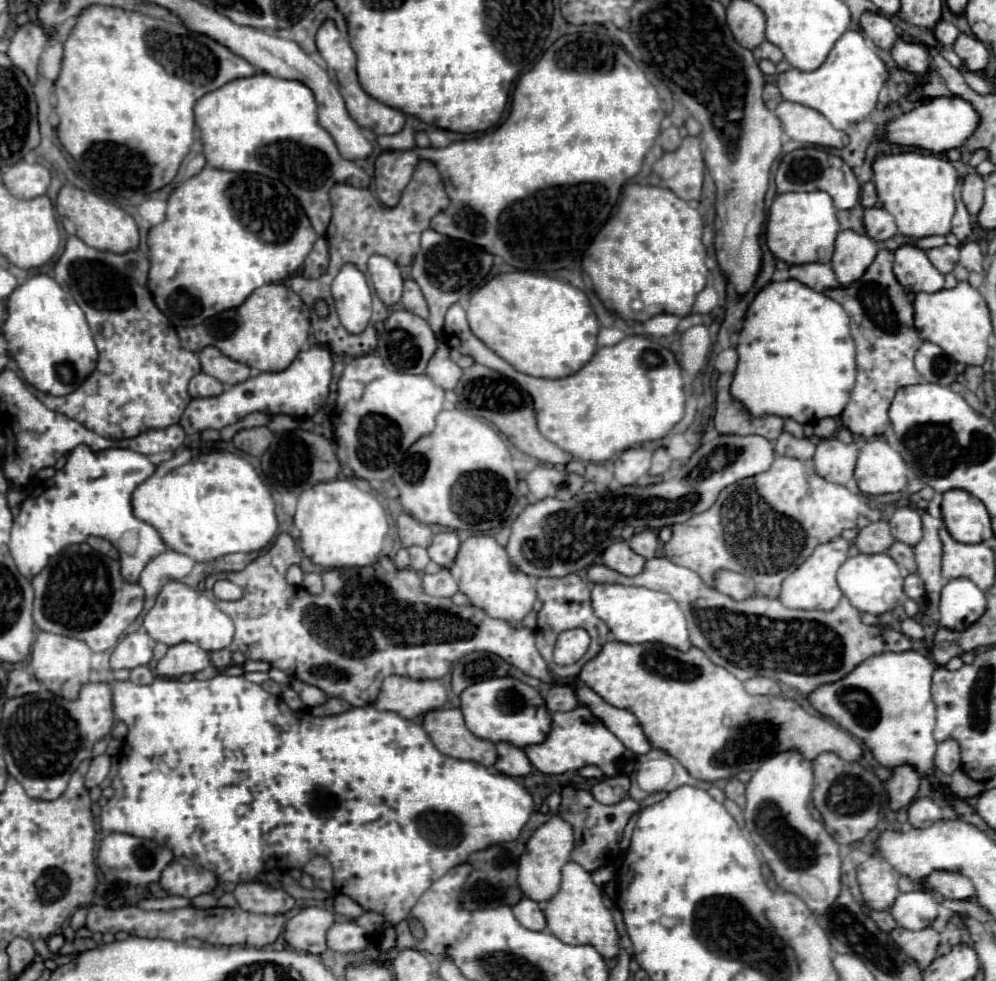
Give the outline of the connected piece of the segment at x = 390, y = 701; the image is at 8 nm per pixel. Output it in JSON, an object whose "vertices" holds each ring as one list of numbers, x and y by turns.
{"vertices":[[391,675,383,681,379,697,373,707,379,711,393,711,405,719,419,719,427,711,441,709,447,703,447,691,439,681,415,681,409,677]]}

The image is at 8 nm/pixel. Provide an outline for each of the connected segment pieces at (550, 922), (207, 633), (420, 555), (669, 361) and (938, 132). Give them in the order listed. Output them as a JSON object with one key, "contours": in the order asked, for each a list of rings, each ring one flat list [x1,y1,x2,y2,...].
{"contours":[[[569,861,563,867,563,879,559,893,547,903,545,907,545,919,547,929,557,939,561,939,567,945,593,945,605,959,613,959,619,953,619,933,617,932,612,910,604,904,606,895,591,879,591,873,587,873,579,863]],[[169,581,161,589,153,609,145,615,143,627,155,641,165,643,169,647,189,641,203,647,209,653,225,649,233,639,233,621,223,611,219,611,217,605,211,599,207,599,201,591,189,589,181,581]],[[409,547,409,555,411,555,411,569,423,571,427,567,427,563,429,563,427,549,423,549,423,547]],[[459,303,449,307,445,315,445,337,459,353,473,357,479,365,501,371,501,375,509,375,509,379,525,387,533,395,541,433,581,461,603,463,631,447,663,439,685,415,683,377,675,355,643,335,625,337,621,329,603,327,593,359,581,371,563,379,539,379,515,371,473,335]],[[937,97,927,103,921,103,919,107,885,123,883,139,889,145,917,147,917,149,925,149,929,153,945,153,949,149,963,147,965,139,975,131,977,123,979,123,979,115,971,107,969,101,963,101,957,97]]]}

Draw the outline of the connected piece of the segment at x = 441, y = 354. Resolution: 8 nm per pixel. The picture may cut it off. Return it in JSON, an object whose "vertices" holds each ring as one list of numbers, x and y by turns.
{"vertices":[[439,343,439,349,435,351,433,359,429,361,427,377,431,381,435,381,439,387,443,387,445,391,455,389,455,385,461,381,463,369,455,361,451,361,451,357,449,357,449,345]]}

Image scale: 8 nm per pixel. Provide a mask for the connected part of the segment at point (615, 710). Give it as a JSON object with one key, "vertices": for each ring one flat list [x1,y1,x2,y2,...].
{"vertices":[[585,685,577,687,577,695,581,695,581,703,589,703,589,707,593,707,593,715,597,715,599,719,605,719,605,725,635,755,647,755,653,749,649,737,643,733,637,717,633,713,601,701,601,697]]}

